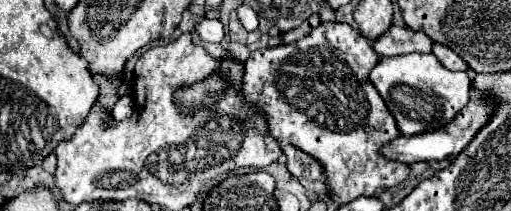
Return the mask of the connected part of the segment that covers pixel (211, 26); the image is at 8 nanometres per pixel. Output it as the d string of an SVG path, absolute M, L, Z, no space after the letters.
M203 19L195 25L195 31L205 43L219 43L223 39L223 25L219 19Z

